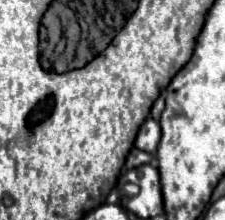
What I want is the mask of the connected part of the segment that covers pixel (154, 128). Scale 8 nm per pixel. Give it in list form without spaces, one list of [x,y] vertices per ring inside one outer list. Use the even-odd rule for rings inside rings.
[[[147,118],[143,122],[143,126],[139,128],[139,134],[135,138],[135,146],[139,150],[145,150],[149,154],[153,154],[157,150],[157,144],[159,144],[159,138],[161,138],[161,128],[159,128],[159,122],[155,122],[153,118]]]

